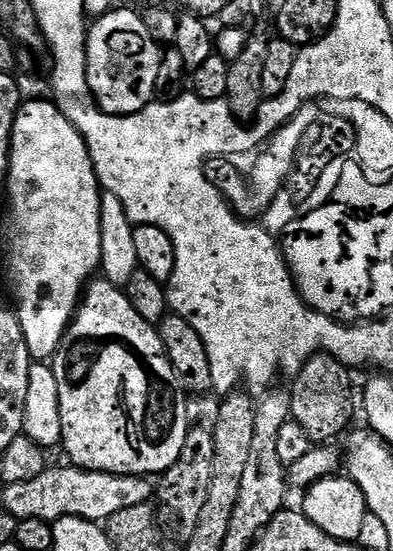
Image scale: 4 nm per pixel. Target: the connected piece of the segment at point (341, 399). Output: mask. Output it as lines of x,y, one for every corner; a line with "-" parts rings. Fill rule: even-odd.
318,353
299,369
292,381
296,382
289,386
292,419
308,433
312,443
331,444
334,438
342,439
348,433
355,410
357,414
357,398
351,395
351,374
352,371
333,356

